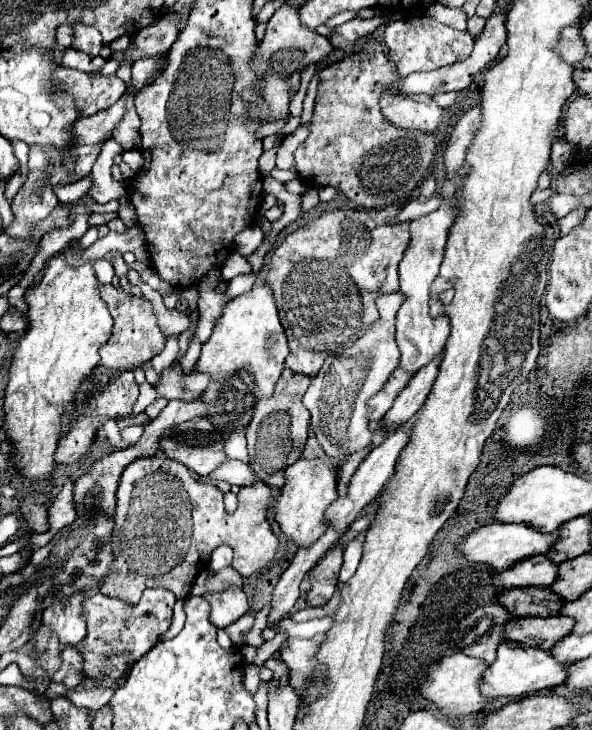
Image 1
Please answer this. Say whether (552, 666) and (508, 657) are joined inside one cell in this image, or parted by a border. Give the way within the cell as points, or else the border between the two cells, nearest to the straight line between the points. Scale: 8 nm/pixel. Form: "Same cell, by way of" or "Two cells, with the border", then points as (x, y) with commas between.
Same cell, by way of (517, 663)

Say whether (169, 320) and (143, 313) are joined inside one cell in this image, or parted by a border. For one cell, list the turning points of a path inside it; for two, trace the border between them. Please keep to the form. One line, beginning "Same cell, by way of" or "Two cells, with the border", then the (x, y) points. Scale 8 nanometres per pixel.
Two cells, with the border (143, 297), (145, 299), (148, 299), (152, 303), (154, 312), (156, 312), (157, 314), (159, 327), (161, 328), (161, 331), (165, 334), (166, 338)

